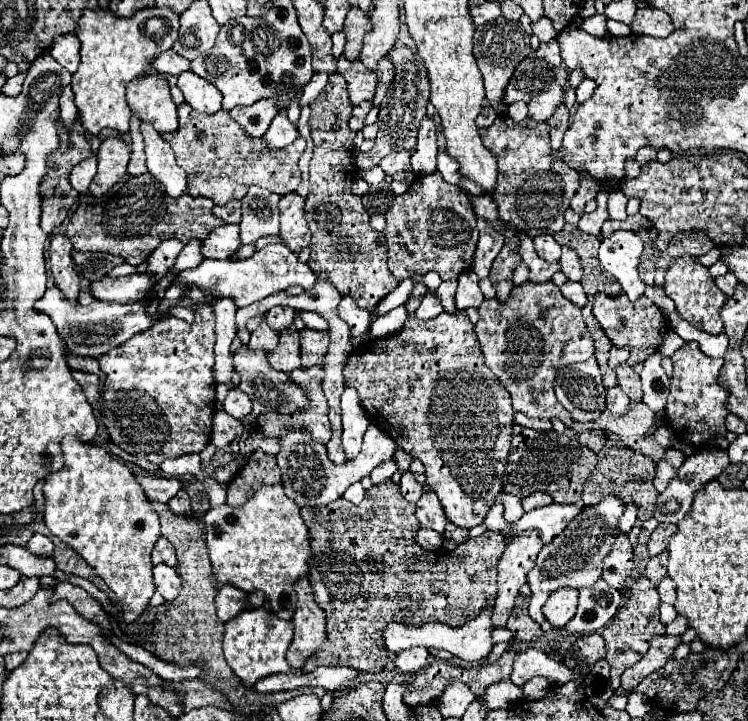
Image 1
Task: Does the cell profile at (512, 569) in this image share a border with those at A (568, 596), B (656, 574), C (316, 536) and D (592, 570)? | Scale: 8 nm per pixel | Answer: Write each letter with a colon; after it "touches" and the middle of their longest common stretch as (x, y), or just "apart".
A: apart
B: apart
C: touches (496, 570)
D: touches (534, 564)

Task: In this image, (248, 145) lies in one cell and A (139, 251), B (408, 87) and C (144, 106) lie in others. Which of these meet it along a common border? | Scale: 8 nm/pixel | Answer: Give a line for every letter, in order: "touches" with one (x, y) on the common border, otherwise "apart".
A: touches (201, 196)
B: apart
C: touches (177, 122)

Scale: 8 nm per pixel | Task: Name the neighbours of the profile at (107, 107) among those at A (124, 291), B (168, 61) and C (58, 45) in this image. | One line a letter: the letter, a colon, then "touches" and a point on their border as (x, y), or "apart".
A: apart
B: touches (157, 56)
C: touches (79, 52)

